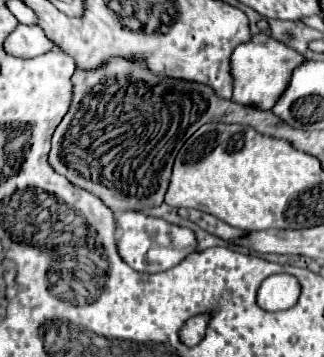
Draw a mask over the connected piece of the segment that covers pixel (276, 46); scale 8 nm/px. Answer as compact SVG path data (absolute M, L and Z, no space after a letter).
M262 33L253 35L248 44L240 44L232 54L232 100L244 106L272 110L274 102L282 96L282 90L286 90L286 84L290 84L290 72L294 72L294 66L300 66L302 62L306 62L306 58L286 44Z

